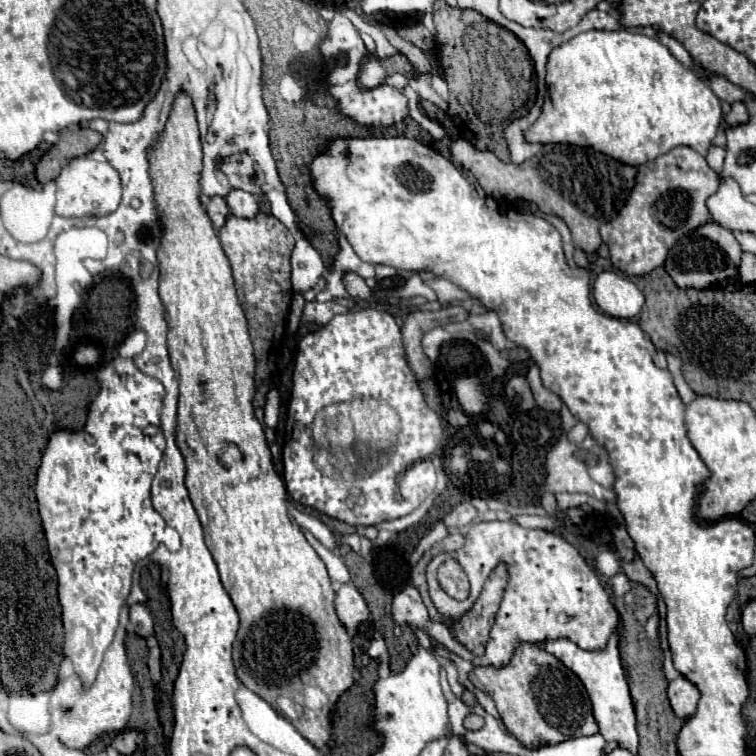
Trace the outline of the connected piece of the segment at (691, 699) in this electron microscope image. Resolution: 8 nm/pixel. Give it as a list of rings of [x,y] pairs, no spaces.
[[[677,677],[675,681],[669,683],[667,689],[669,703],[679,719],[687,719],[689,715],[695,713],[697,701],[699,701],[699,691],[693,683],[689,683],[685,677]]]

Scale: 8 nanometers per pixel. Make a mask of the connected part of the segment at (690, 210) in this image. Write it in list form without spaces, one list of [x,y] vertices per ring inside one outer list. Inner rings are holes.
[[[675,147],[639,167],[637,185],[619,215],[601,227],[611,263],[625,275],[645,275],[665,263],[667,251],[681,237],[711,221],[705,201],[719,187],[721,177],[707,165],[705,157],[691,147]]]

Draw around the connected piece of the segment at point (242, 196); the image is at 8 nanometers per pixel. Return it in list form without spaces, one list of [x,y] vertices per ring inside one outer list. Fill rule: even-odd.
[[[231,189],[225,197],[227,205],[229,205],[229,211],[237,217],[255,217],[259,213],[259,207],[257,207],[257,201],[251,193],[247,191],[241,191],[241,189]]]

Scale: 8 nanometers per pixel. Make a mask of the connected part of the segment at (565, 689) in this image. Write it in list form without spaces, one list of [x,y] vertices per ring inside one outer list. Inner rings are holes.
[[[519,643],[507,665],[473,667],[469,679],[495,701],[503,725],[527,747],[555,745],[559,739],[599,733],[591,701],[579,677],[535,643]]]

